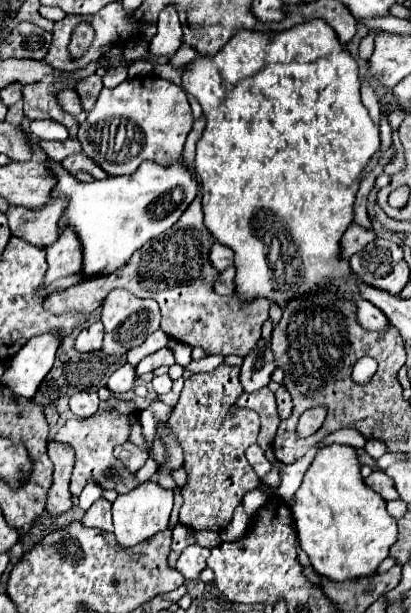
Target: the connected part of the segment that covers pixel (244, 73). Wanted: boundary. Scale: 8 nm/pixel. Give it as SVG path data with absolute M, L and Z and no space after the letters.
M309 19L301 25L295 25L287 31L249 31L241 29L237 31L215 55L197 55L191 63L183 67L181 75L181 87L185 93L193 95L207 119L205 131L201 139L197 141L197 155L195 155L195 169L201 179L201 195L203 195L203 213L205 213L205 225L213 233L213 237L229 245L235 251L235 285L237 285L237 295L241 299L253 299L253 297L265 297L269 301L275 301L279 305L285 305L285 301L305 295L313 291L315 287L323 287L327 283L335 283L339 293L345 293L347 297L353 297L357 301L357 319L363 329L373 331L373 333L385 333L389 327L389 319L385 313L377 307L373 307L369 301L361 299L357 293L357 287L353 285L351 279L351 269L349 263L339 259L339 239L343 231L349 227L353 221L353 201L355 193L359 189L359 173L367 165L367 161L373 157L373 153L379 149L379 131L373 125L367 107L361 103L361 93L359 93L359 65L351 57L349 51L339 43L337 33L327 25L323 19Z

